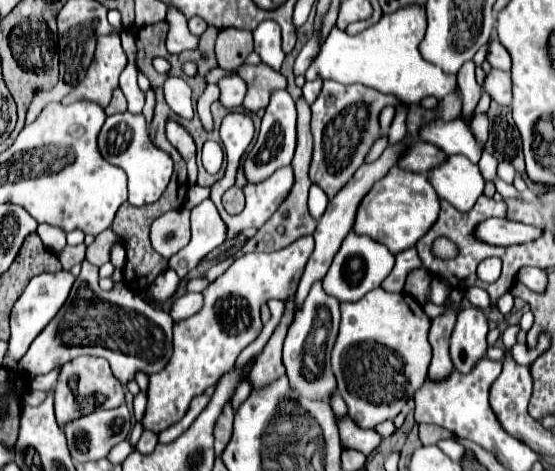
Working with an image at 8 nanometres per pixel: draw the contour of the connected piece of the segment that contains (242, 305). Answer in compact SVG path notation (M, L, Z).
M304 236L278 252L242 254L222 276L206 286L202 292L202 308L194 316L174 322L174 352L168 364L164 370L150 374L146 412L140 420L144 430L160 434L176 424L186 414L194 396L202 394L208 386L216 384L224 372L232 370L238 354L262 332L260 306L270 298L286 300L296 290L312 250L314 238Z

